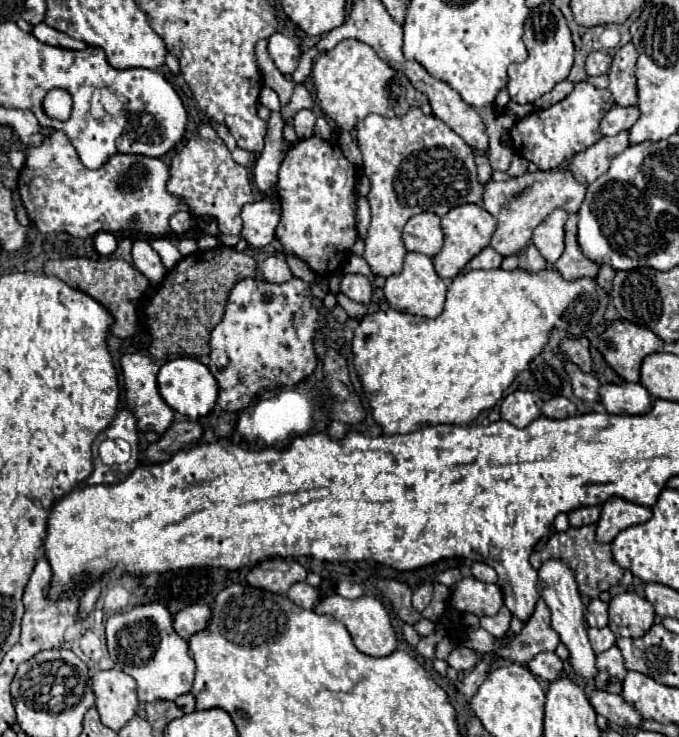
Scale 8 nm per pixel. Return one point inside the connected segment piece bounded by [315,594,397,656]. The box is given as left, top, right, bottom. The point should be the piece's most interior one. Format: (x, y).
(366, 619)

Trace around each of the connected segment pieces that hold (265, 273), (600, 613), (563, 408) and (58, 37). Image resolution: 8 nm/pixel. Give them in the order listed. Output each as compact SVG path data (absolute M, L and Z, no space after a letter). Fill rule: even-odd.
M281 254L265 258L263 264L259 266L259 270L261 270L261 276L271 284L283 284L283 282L289 282L293 278L293 274L287 266L287 260Z
M591 600L585 612L589 626L607 626L607 604L601 600Z
M555 396L551 400L547 400L541 408L543 416L547 418L569 418L569 416L575 416L577 414L577 408L571 400L563 398L563 396Z
M45 22L37 24L33 28L33 34L37 40L45 42L45 44L51 44L51 46L61 46L61 48L69 48L69 50L85 50L87 44L81 42L81 40L73 40L71 36L67 36L65 32L59 32L55 28L49 28Z

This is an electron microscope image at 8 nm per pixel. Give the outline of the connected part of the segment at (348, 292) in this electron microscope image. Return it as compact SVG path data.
M345 274L343 280L341 280L341 292L345 296L349 296L351 300L355 300L355 302L369 304L373 288L371 288L371 282L365 276L361 276L361 274Z

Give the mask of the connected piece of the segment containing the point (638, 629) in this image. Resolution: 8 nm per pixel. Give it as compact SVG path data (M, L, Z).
M623 592L609 602L609 628L615 636L639 638L655 624L655 610L649 600L635 592Z

